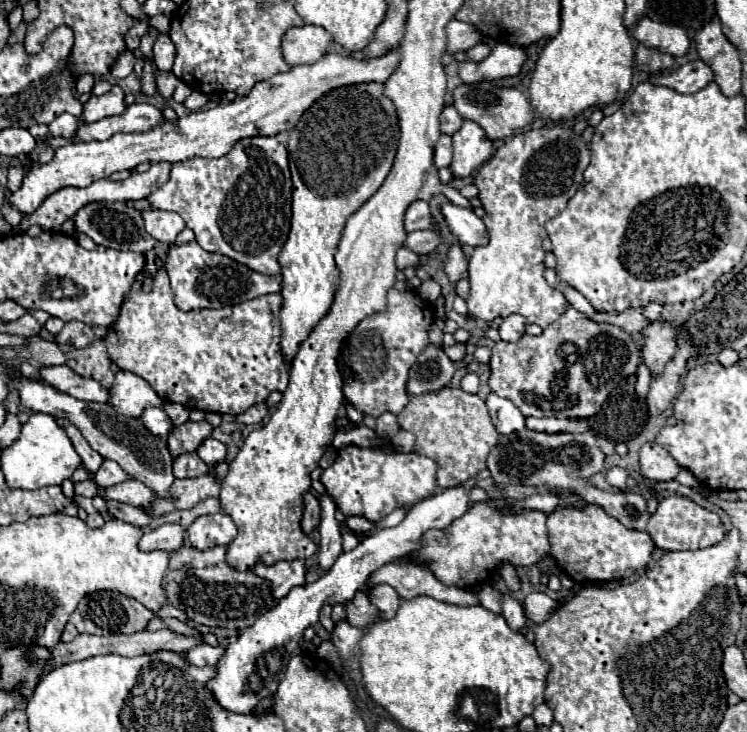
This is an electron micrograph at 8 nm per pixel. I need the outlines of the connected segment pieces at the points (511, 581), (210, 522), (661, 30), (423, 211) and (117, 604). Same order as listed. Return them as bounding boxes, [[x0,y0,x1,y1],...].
[[500,561,520,591],[186,511,236,549],[634,17,690,57],[404,201,432,233],[70,591,186,635]]

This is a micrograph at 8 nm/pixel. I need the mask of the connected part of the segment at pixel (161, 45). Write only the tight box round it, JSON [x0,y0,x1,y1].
[154,35,176,71]

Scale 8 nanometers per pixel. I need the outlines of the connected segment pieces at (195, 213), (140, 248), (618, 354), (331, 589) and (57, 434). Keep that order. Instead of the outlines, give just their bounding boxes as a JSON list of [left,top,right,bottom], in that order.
[[148,131,292,275],[74,201,156,253],[490,307,640,419],[208,485,468,713],[2,413,82,489]]

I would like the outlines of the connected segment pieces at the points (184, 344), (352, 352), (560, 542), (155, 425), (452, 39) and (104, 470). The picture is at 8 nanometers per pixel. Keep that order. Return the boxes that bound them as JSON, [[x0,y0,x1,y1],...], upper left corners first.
[[104,261,288,415],[340,291,434,417],[548,507,654,581],[140,407,172,437],[446,19,482,53],[94,459,130,487]]

